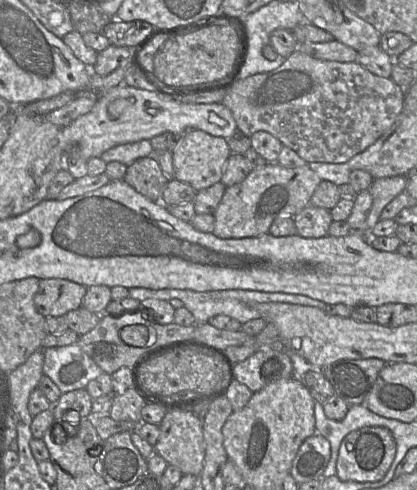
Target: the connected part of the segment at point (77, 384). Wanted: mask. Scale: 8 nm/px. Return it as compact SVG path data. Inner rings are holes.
M77 344L44 349L43 375L48 376L63 393L84 389L87 384L101 375L103 370Z

